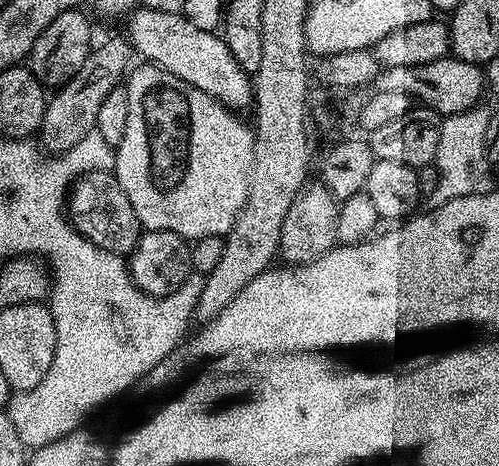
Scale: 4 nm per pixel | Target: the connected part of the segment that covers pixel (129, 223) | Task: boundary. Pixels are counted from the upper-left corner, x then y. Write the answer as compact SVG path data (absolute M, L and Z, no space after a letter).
M112 170L86 172L72 183L66 199L66 217L83 238L90 240L90 244L121 256L131 255L142 233L138 216L134 216L134 207L126 192L122 192L122 184L118 184Z

